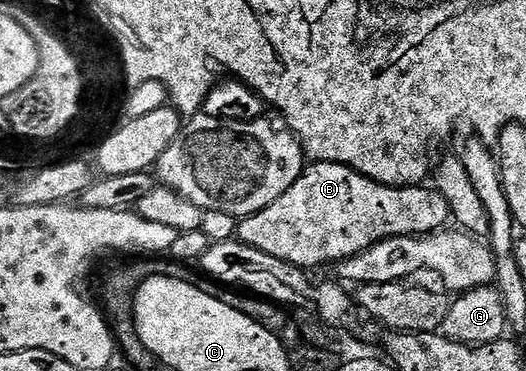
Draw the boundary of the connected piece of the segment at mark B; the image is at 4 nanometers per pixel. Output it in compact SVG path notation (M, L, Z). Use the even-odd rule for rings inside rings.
M318 161L310 164L301 178L279 199L260 212L242 218L238 222L236 236L251 248L287 263L300 265L306 271L313 271L316 265L332 266L336 262L346 261L348 257L359 255L388 237L424 237L439 233L450 221L447 199L443 199L443 195L439 195L435 188L424 184L400 187L381 185L346 165Z

